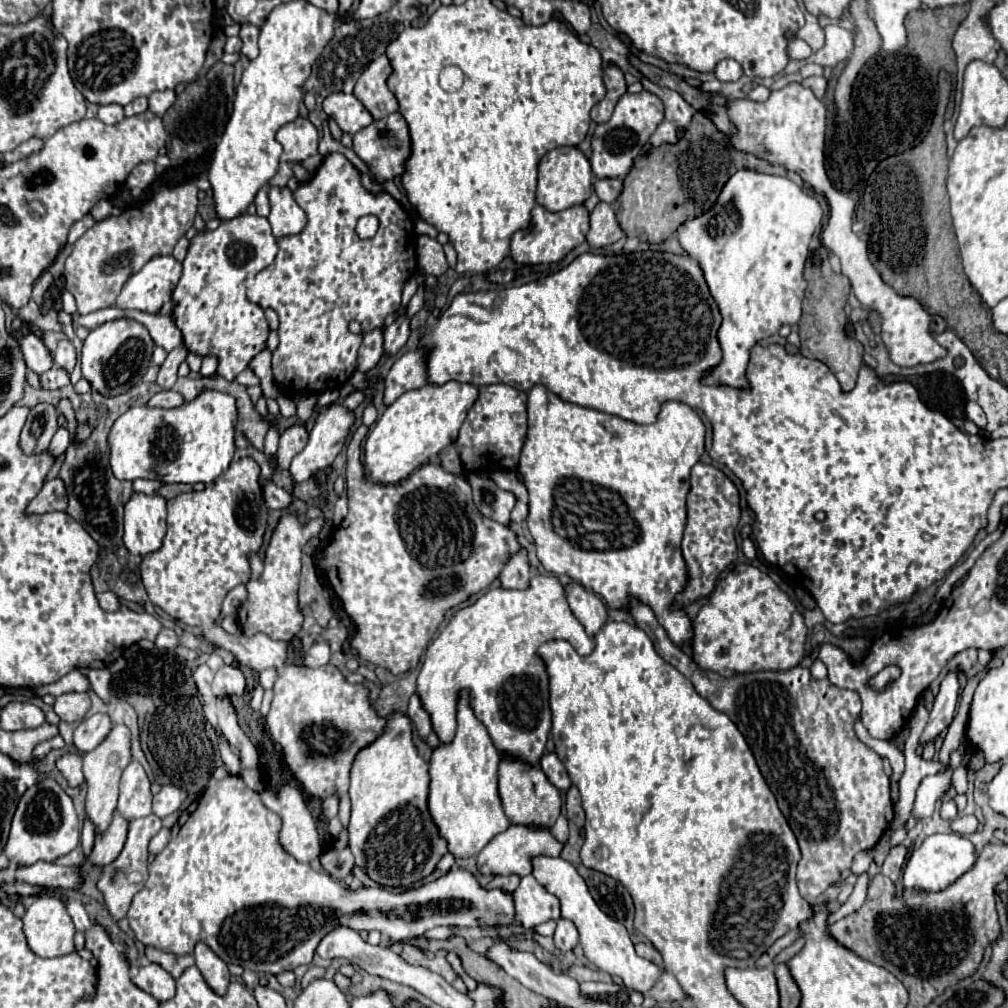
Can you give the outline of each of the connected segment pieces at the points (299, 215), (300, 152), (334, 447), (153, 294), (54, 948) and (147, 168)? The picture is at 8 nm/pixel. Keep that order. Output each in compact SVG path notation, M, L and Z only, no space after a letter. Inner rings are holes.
M269 186L269 202L271 202L269 222L275 238L287 236L287 234L299 234L305 228L307 216L299 208L299 204L293 198L293 192L287 186L283 188Z
M299 116L295 122L285 124L277 132L277 140L285 148L283 160L295 164L295 162L303 162L305 158L317 154L319 134L317 134L317 128L307 118Z
M333 404L327 410L321 410L309 434L307 446L291 462L291 478L295 482L305 482L317 470L329 468L335 456L341 452L351 424L353 412L349 412L345 406Z
M157 256L125 282L115 306L157 314L171 300L179 276L181 264L173 256Z
M39 896L23 916L29 948L41 958L57 958L75 950L75 926L65 904L55 896Z
M143 162L139 164L127 178L127 186L129 188L139 188L145 190L147 186L151 186L151 182L155 180L155 162Z

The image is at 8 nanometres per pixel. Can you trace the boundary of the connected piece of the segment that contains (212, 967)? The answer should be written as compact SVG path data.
M199 942L195 946L195 962L197 962L197 968L201 970L205 982L209 984L209 988L215 994L225 996L227 986L231 982L231 974L227 970L227 964L203 942Z

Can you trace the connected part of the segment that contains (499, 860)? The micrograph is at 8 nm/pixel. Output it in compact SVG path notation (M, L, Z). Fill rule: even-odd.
M509 826L505 832L495 836L479 854L477 854L477 870L483 876L505 876L517 874L527 876L533 872L533 858L535 856L559 856L563 844L557 842L547 828L529 828L529 826Z

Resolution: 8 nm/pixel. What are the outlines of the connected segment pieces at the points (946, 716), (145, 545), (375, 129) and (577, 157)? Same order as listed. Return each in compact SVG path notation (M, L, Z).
M951 672L941 682L941 690L935 698L933 710L929 714L929 722L919 738L919 746L917 746L919 756L923 752L923 744L935 740L941 734L941 730L945 730L951 724L953 714L955 714L955 706L957 706L957 696L959 696L959 682L957 682L957 674Z
M133 494L125 504L123 542L131 554L151 554L161 548L167 530L165 498L153 494Z
M395 112L389 118L373 122L367 128L359 130L353 136L353 150L367 164L367 168L371 170L371 174L373 174L373 178L377 182L393 180L393 178L397 178L397 176L401 176L405 172L405 162L409 160L409 154L411 154L409 126L403 120L403 116L399 112Z
M563 146L547 152L539 162L539 182L537 182L537 204L545 206L547 210L565 210L569 206L583 204L591 196L591 164L581 154L579 148Z

